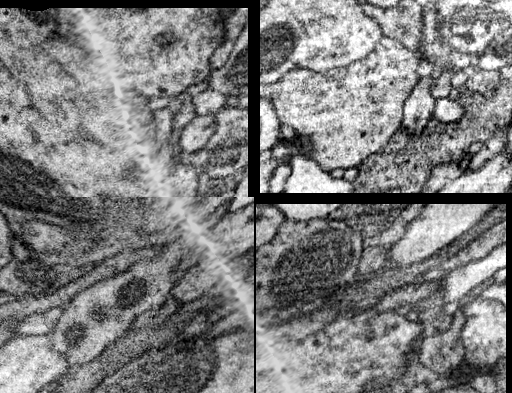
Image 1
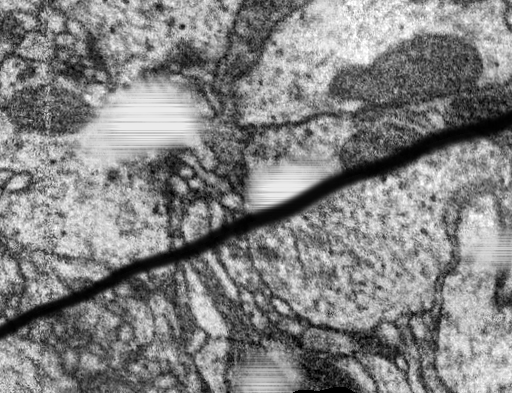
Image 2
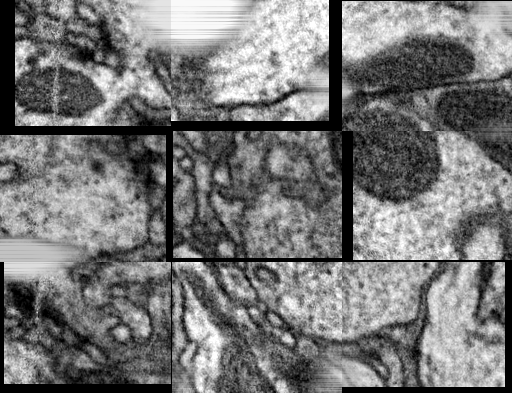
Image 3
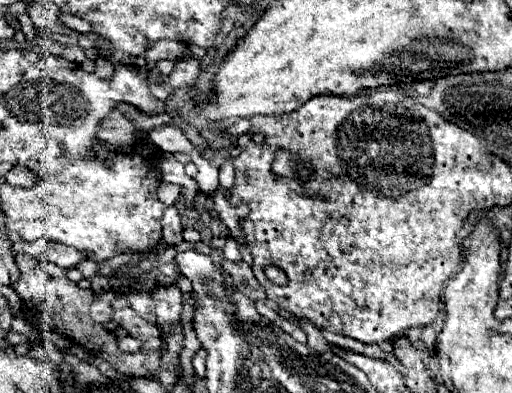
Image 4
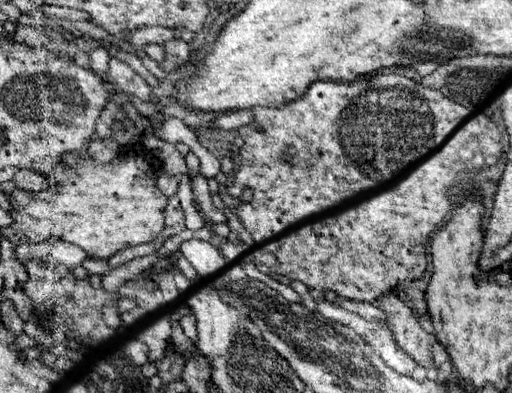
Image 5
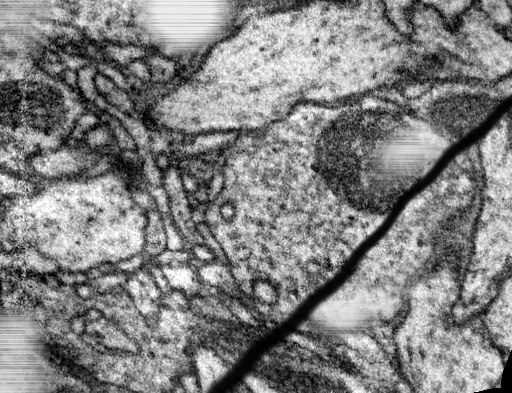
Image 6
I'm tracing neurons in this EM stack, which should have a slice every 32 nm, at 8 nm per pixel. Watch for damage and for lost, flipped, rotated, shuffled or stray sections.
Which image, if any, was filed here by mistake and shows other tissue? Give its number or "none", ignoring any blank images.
1

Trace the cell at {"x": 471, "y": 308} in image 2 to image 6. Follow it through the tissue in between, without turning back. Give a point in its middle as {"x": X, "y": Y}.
{"x": 453, "y": 367}

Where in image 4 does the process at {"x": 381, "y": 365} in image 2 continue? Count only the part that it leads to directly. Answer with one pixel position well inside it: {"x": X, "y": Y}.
{"x": 384, "y": 378}

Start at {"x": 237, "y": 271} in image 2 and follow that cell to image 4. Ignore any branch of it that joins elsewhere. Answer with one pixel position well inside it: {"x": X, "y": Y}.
{"x": 243, "y": 278}

